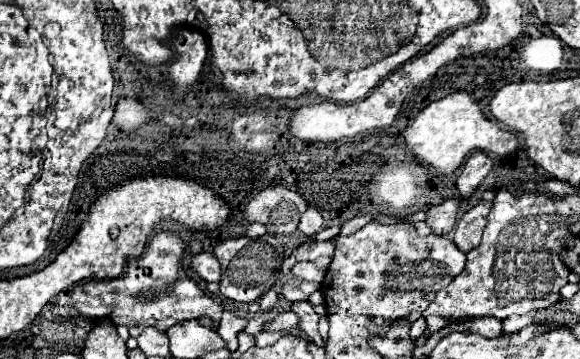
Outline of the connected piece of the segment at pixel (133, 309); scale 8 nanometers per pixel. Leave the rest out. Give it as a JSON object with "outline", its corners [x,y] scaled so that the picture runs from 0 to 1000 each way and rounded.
{"outline":[[[267,652],[243,724],[236,724],[219,763],[184,780],[150,780],[147,791],[136,786],[122,813],[129,858],[147,886],[188,886],[195,903],[216,903],[229,942],[236,942],[253,908],[284,925],[322,886],[360,886],[367,897],[367,919],[374,919],[384,852],[371,847],[367,830],[319,769],[309,735],[316,696],[319,680],[305,652]]]}

